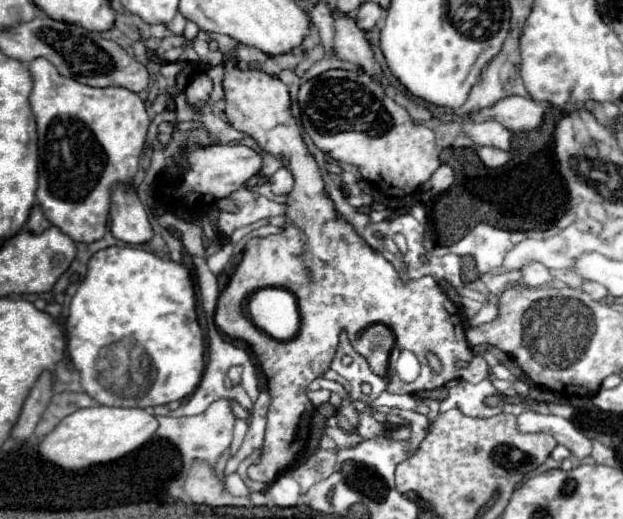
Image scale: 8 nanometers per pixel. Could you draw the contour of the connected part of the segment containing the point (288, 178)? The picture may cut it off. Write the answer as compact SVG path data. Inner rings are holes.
M281 167L281 169L269 179L269 183L271 183L271 191L273 191L275 195L287 195L287 193L293 189L293 175L291 175L291 171L289 171L287 167Z

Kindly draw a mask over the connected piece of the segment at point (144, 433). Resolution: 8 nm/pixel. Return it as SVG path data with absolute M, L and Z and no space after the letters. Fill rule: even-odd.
M97 405L97 407L89 407L89 409L79 409L79 411L71 413L69 417L65 417L39 443L37 451L47 461L51 461L63 469L77 471L77 469L97 465L97 463L115 461L115 459L139 449L153 437L157 427L159 427L157 417L147 409L139 409L139 407L125 409L125 407Z

